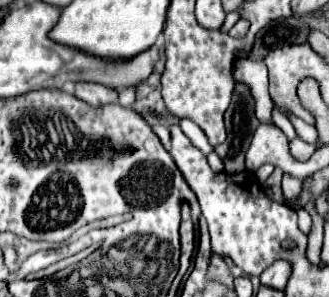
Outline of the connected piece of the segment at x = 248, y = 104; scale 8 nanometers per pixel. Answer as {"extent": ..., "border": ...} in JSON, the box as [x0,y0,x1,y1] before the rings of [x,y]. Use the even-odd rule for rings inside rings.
{"extent":[215,84,261,174],"border":[[[237,84],[231,106],[225,112],[227,140],[215,148],[227,172],[237,174],[245,170],[245,152],[259,124],[261,122],[255,116],[255,100],[249,88],[243,84]]]}

